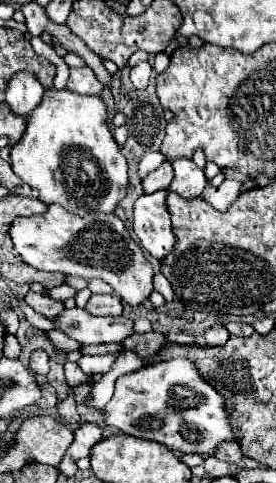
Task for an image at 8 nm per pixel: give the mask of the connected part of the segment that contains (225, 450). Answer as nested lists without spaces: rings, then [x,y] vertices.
[[[222,444],[216,452],[216,458],[222,462],[240,462],[242,458],[246,458],[240,450],[238,444]]]

